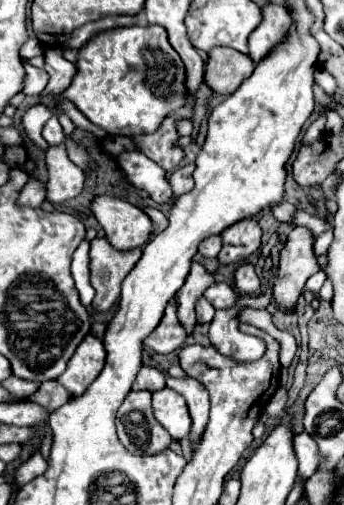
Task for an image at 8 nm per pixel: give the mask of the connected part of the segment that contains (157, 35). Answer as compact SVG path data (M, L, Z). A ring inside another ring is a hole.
M159 25L149 27L121 27L95 35L83 49L79 49L77 59L77 75L65 97L77 105L77 109L97 127L107 131L109 135L143 135L159 129L165 117L173 115L179 107L189 101L189 93L185 87L185 69L183 61L171 43L167 41L167 31Z

